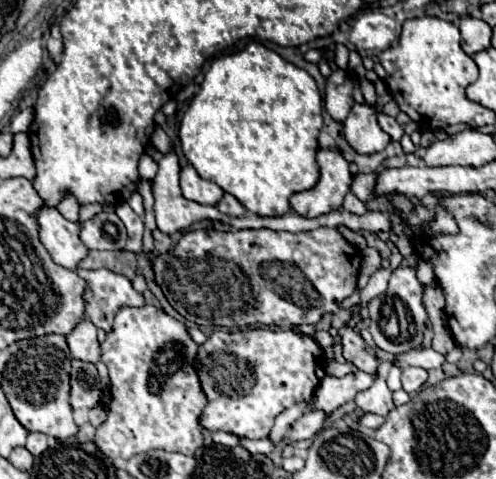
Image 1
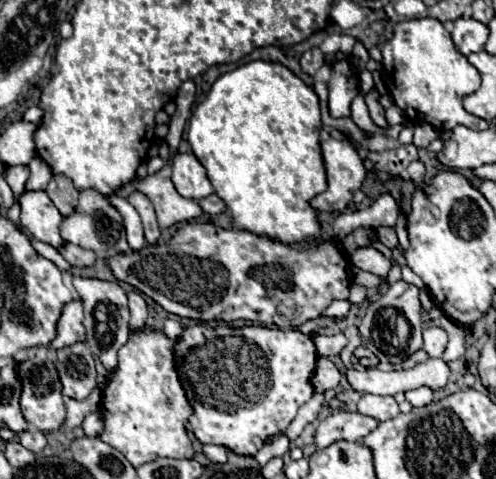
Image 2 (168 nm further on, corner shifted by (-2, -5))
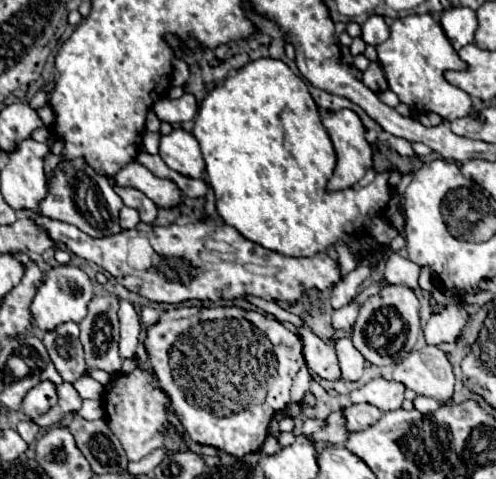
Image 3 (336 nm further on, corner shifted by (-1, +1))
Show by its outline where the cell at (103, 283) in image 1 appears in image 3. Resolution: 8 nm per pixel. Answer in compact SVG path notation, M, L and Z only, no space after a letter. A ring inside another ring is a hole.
M94 296L88 304L88 314L80 322L80 342L84 346L84 358L86 358L86 372L84 376L90 376L94 370L104 370L108 374L118 374L122 360L118 354L118 298L116 296Z

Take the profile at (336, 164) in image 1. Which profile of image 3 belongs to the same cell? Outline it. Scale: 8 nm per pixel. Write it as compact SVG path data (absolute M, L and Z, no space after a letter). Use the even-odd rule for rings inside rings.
M344 108L344 110L338 110L338 112L326 114L322 118L322 124L328 130L328 134L332 138L332 144L334 144L334 150L338 154L338 164L336 164L336 170L334 170L332 178L328 180L328 190L334 192L334 190L344 190L344 188L350 188L350 186L358 184L358 180L372 166L372 146L364 138L366 128L362 126L358 114L354 110Z

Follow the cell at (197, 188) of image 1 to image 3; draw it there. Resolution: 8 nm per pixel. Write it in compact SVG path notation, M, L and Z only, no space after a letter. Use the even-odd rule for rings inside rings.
M174 128L170 134L160 136L158 154L166 162L168 168L172 168L184 176L190 176L190 178L204 176L206 166L204 166L200 146L198 146L196 138L182 128Z

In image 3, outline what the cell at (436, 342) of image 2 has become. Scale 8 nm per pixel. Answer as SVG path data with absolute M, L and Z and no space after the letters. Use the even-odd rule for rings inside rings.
M450 304L442 312L432 314L424 326L424 336L430 346L438 346L440 342L454 342L462 328L468 322L468 314L460 308L460 304Z

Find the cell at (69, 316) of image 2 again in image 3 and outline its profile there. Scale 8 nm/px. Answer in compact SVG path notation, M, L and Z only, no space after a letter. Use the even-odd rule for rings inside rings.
M62 264L46 270L44 282L36 296L32 298L32 322L40 330L54 330L62 322L80 322L86 316L86 306L94 296L94 286L86 272L82 272L74 264Z

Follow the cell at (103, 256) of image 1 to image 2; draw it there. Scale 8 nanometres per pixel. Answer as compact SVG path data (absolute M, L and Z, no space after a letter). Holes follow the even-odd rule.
M65 244L65 248L61 248L59 252L75 268L91 268L97 262L97 254L95 252L85 250L85 248L79 248L75 244Z

